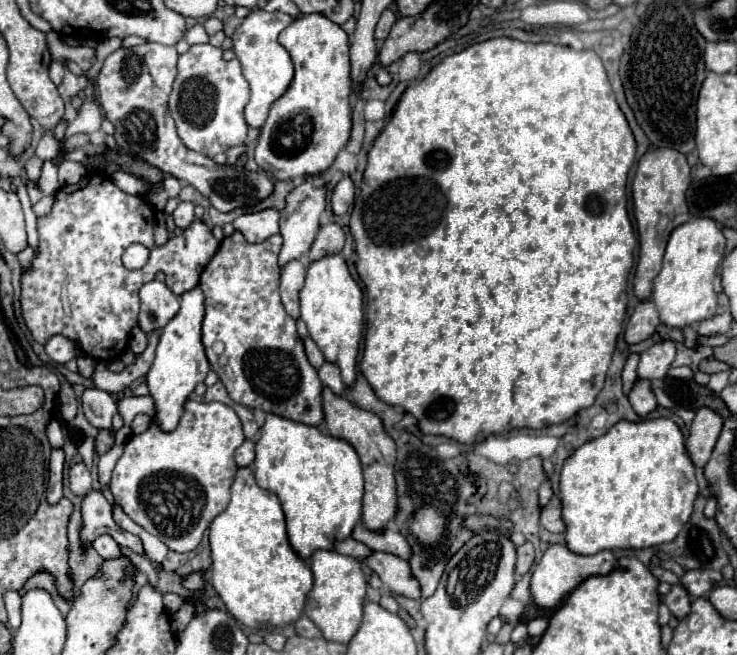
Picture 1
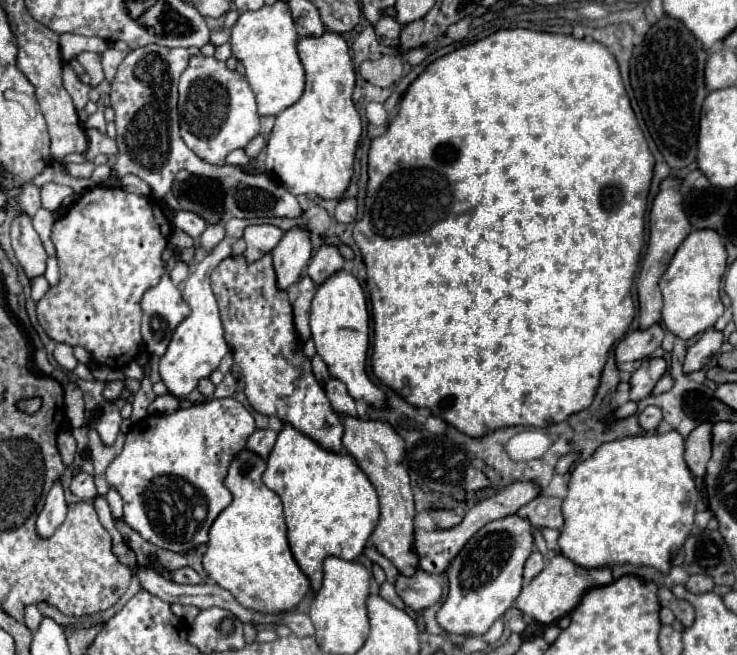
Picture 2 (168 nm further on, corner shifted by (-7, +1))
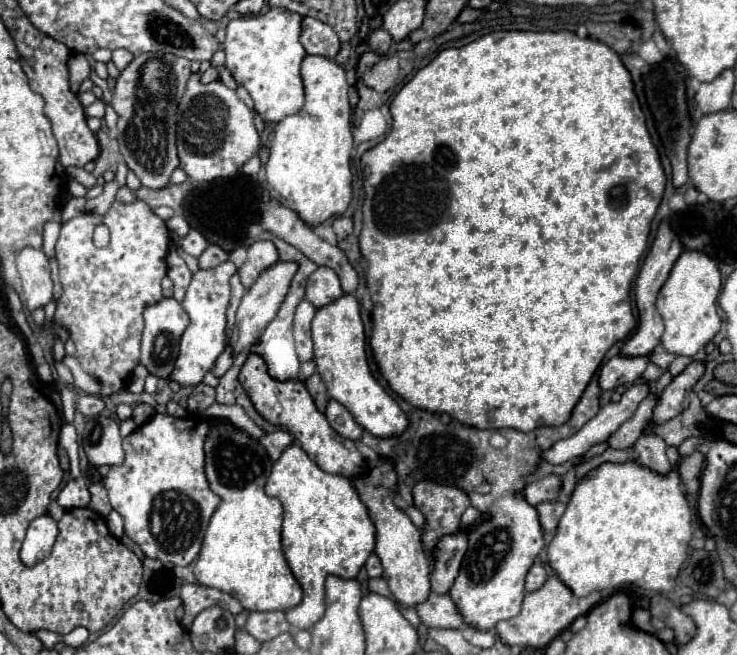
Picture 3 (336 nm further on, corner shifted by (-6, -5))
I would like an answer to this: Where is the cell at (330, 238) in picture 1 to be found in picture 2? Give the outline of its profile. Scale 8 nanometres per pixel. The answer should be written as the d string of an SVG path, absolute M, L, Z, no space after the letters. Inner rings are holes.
M321 244L321 248L317 250L317 254L311 258L307 266L307 276L311 276L315 284L321 284L327 276L341 270L343 264L345 264L345 258L339 254L337 246Z

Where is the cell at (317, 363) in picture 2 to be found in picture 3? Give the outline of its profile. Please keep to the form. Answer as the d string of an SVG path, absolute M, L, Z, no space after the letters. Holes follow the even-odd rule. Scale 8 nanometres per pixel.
M312 374L312 376L306 380L306 388L308 388L308 392L310 392L310 396L312 396L316 408L318 408L320 412L324 412L328 400L330 400L330 396L328 396L328 390L326 390L324 382L320 380L320 376L318 376L318 374Z

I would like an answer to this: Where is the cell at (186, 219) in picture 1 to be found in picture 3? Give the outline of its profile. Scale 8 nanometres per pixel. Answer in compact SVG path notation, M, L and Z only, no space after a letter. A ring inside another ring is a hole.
M190 230L190 234L186 238L182 238L180 244L182 244L184 252L190 254L190 256L194 256L194 258L198 258L206 250L206 246L208 246L206 238L198 230Z

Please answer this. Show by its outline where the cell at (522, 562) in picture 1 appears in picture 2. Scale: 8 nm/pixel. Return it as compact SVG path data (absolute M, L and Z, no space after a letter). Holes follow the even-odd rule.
M531 552L531 556L527 558L527 562L525 562L525 572L523 572L523 578L525 580L533 580L541 570L543 570L543 566L545 566L545 560L543 560L543 556L541 556L541 552Z

